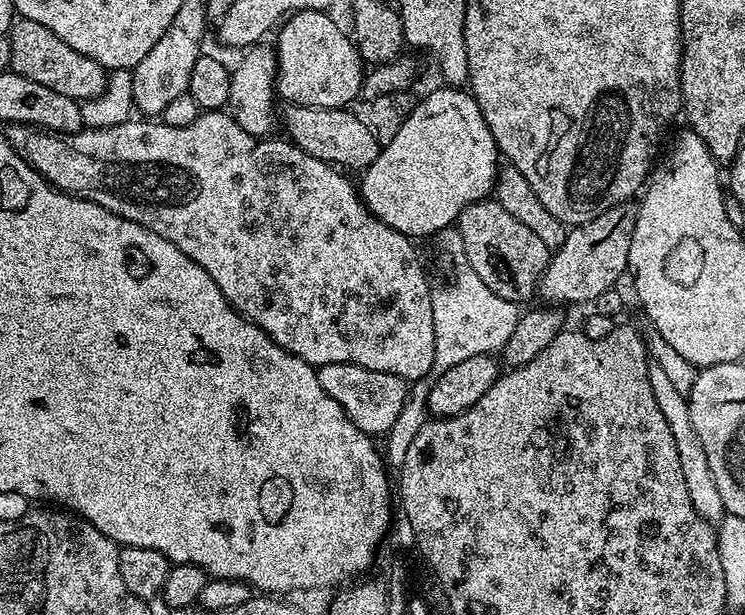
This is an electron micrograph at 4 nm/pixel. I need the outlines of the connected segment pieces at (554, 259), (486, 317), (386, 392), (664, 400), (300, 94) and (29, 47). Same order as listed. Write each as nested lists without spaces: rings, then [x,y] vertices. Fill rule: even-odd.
[[[632,202],[619,204],[598,214],[598,218],[590,218],[590,222],[569,227],[566,242],[562,242],[562,246],[551,253],[548,268],[540,280],[539,295],[557,305],[584,304],[587,300],[588,303],[595,302],[602,290],[617,287],[621,283],[620,275],[629,271],[636,209],[637,205]]]
[[[459,227],[444,228],[435,240],[436,248],[448,266],[448,282],[441,288],[437,287],[432,294],[436,343],[432,366],[437,373],[441,373],[450,366],[458,366],[458,362],[466,362],[466,358],[487,356],[503,350],[510,334],[514,334],[518,326],[522,308],[506,298],[498,298],[498,294],[494,294],[494,290],[490,290],[490,286],[486,286],[486,282],[474,274],[464,253]]]
[[[321,364],[318,368],[318,380],[322,382],[322,388],[342,406],[350,419],[363,432],[369,434],[389,432],[398,416],[402,414],[402,408],[409,396],[409,385],[405,380],[382,370],[366,370],[366,366],[361,364]]]
[[[655,360],[648,366],[648,377],[650,386],[654,393],[655,402],[666,418],[667,425],[670,426],[671,434],[674,435],[675,446],[678,448],[678,458],[682,467],[683,478],[686,479],[686,488],[690,493],[694,508],[698,510],[701,517],[711,524],[722,522],[726,515],[721,494],[718,493],[718,486],[715,485],[714,476],[710,471],[710,466],[706,457],[706,450],[703,449],[702,438],[694,430],[690,420],[687,397],[674,387],[674,382],[670,381],[662,366]]]
[[[327,11],[293,12],[275,33],[276,91],[281,101],[302,108],[343,108],[361,95],[366,65],[355,43],[331,20]]]
[[[17,19],[8,29],[8,62],[11,71],[22,78],[30,78],[30,82],[42,82],[42,86],[50,86],[50,90],[58,90],[58,94],[66,94],[66,98],[83,102],[100,96],[106,83],[106,69],[98,62],[78,54],[78,50],[70,50],[54,30],[46,30],[46,26],[38,26],[38,22]]]

